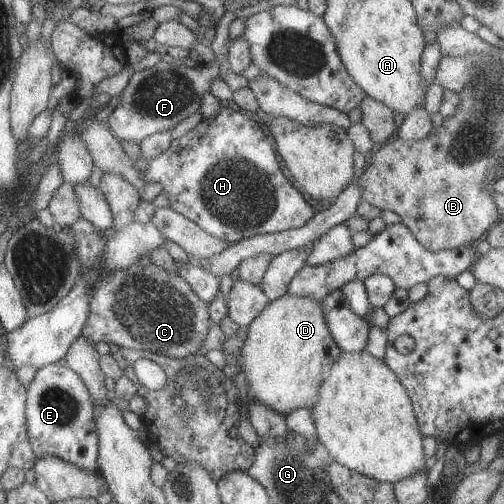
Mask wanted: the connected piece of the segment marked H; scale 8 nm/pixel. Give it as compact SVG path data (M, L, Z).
M223 104L223 109L215 118L201 121L184 137L172 141L171 148L157 158L141 156L136 161L137 168L144 172L148 182L159 182L163 186L170 198L169 206L212 235L238 243L257 235L301 228L317 214L309 200L283 174L277 158L277 146L273 146L271 138L265 136L261 124L251 120L237 106Z

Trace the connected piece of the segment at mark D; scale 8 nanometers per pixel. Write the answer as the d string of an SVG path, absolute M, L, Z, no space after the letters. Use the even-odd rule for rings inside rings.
M284 294L281 298L271 301L249 327L240 362L248 380L249 391L253 391L260 401L285 416L296 408L312 410L318 403L321 383L331 374L331 367L344 353L327 322L323 301L318 301L315 297Z

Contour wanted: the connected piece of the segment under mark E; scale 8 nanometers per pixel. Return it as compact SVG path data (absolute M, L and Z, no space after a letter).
M51 363L37 371L33 384L28 388L27 416L30 439L38 458L55 455L73 463L80 469L99 472L100 438L95 422L95 402L86 382L68 365Z

